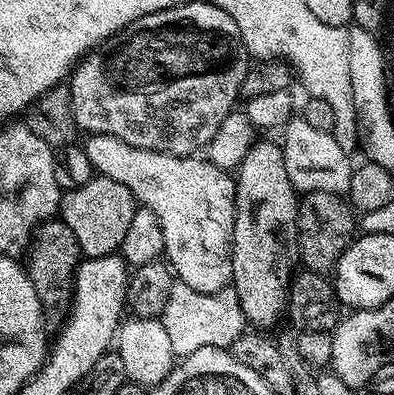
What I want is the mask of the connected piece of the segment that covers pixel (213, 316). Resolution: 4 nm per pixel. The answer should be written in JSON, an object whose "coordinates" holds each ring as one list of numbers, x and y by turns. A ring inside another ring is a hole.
{"coordinates":[[174,282,160,321,167,329,174,356,184,357,204,347,232,348,233,342,247,330,245,314,239,305,239,297,232,286,215,293,199,293,186,283]]}

